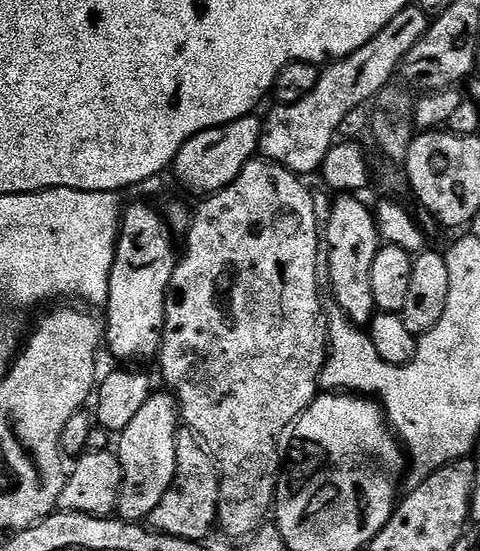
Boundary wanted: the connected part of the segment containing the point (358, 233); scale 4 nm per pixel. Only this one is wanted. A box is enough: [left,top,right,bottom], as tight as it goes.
[325,195,381,327]

